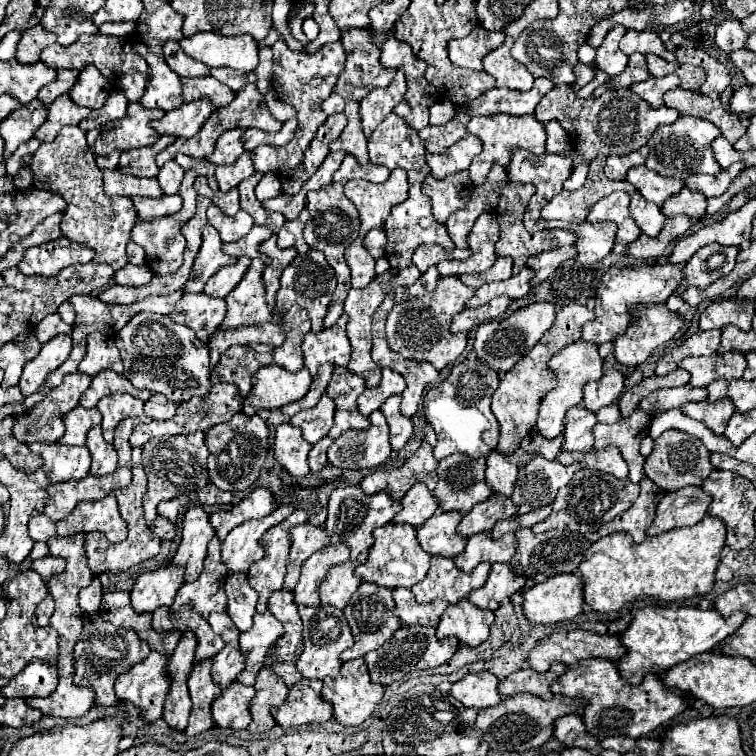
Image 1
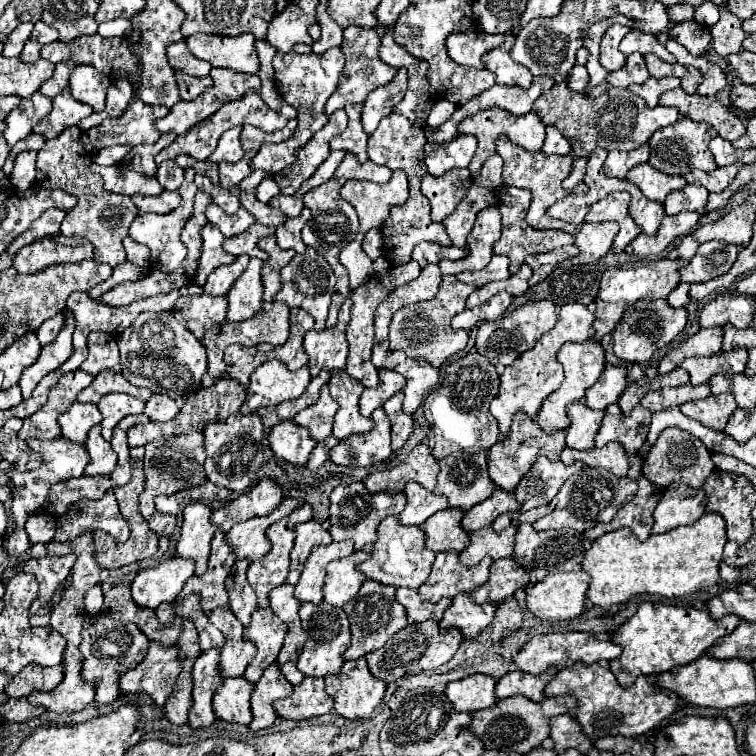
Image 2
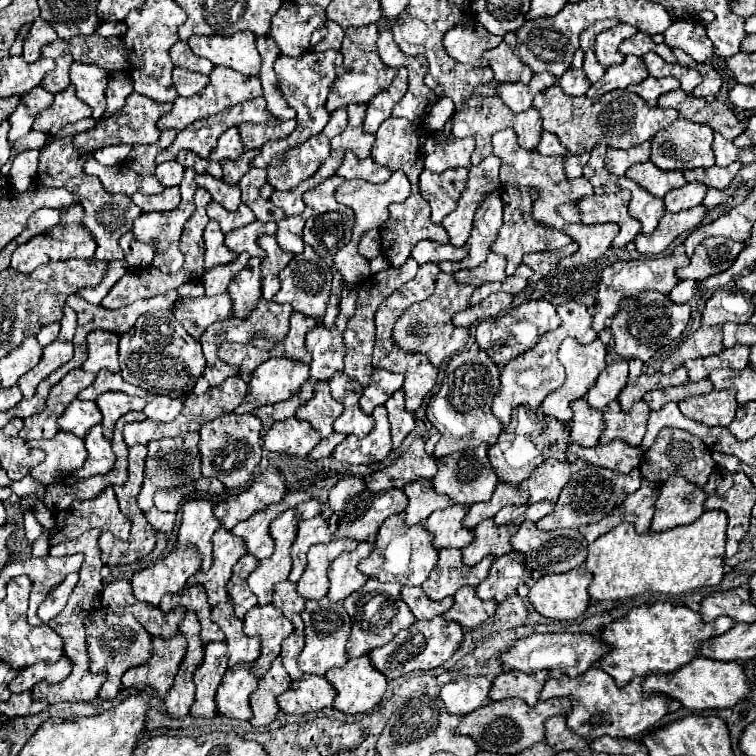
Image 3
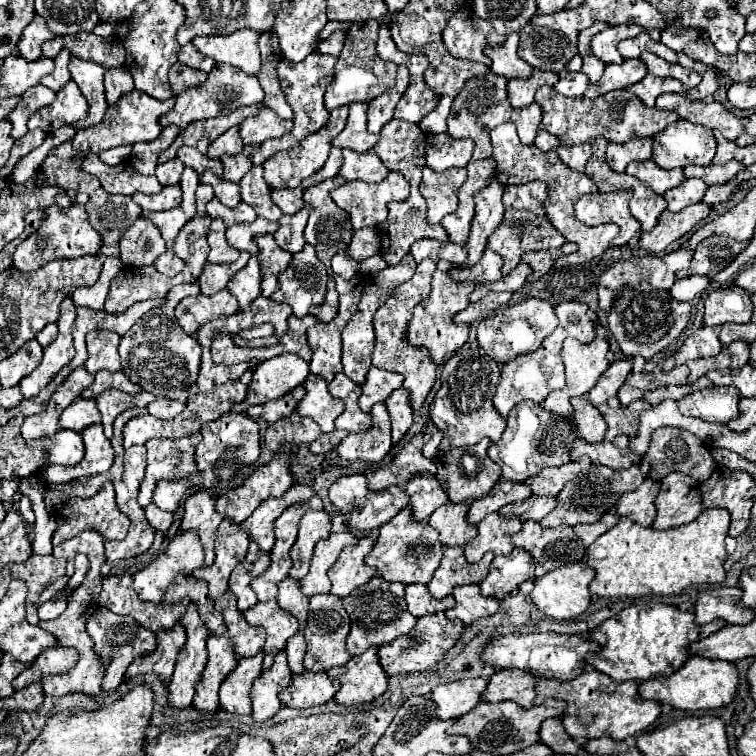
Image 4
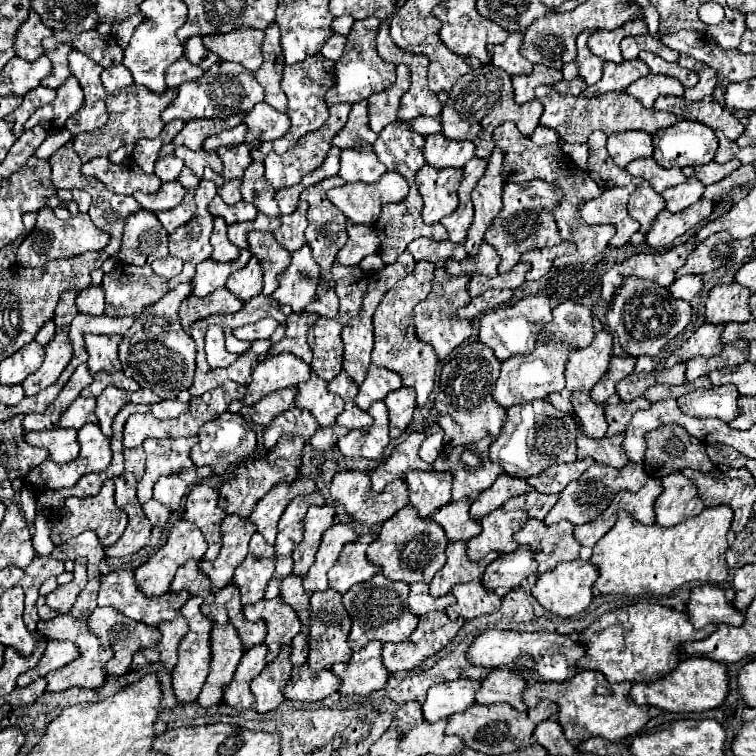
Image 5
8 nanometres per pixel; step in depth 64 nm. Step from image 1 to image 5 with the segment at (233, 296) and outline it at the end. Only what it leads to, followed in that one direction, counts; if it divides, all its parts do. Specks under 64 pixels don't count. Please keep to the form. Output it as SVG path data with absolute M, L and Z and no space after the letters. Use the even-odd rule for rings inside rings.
M252 256L250 262L242 270L234 272L228 278L226 288L230 292L234 292L238 298L242 298L244 302L258 296L262 292L262 266L260 266L260 260L256 256Z

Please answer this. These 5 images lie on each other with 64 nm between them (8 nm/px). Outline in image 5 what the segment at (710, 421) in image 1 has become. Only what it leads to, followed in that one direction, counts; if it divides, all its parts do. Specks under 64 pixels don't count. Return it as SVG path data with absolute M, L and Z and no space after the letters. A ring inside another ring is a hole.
M732 384L698 388L678 400L678 406L684 414L696 418L718 418L722 422L732 422L738 414L738 390Z

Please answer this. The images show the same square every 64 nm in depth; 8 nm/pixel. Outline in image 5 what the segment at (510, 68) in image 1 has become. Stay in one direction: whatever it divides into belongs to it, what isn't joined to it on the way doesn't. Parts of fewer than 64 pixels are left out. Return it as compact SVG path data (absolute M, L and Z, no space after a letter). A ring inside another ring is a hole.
M512 32L504 44L498 46L490 46L490 54L492 54L492 62L500 68L504 68L510 76L516 74L530 74L532 72L532 62L528 62L522 54L520 54L520 46L522 46L522 32Z

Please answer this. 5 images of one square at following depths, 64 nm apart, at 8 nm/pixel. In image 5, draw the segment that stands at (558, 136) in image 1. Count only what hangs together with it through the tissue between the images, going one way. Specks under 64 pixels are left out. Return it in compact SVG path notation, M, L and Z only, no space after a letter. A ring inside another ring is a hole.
M538 126L531 135L530 139L537 146L544 146L544 144L550 144L550 142L558 142L560 136L556 130L550 130L550 128L544 128L544 126Z

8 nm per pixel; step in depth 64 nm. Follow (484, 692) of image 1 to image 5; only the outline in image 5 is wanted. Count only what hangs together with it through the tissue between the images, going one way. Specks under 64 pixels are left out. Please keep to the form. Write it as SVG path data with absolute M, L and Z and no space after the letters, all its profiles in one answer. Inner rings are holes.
M454 680L436 684L428 690L426 702L422 704L422 714L426 722L438 722L450 714L462 712L474 704L474 694L480 688L478 680Z

